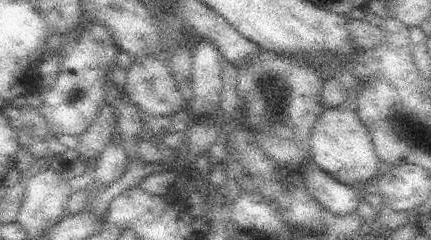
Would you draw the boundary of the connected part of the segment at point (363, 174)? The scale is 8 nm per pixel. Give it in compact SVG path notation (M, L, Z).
M351 108L324 109L311 128L311 154L319 168L356 191L371 178L379 176L381 162L369 130L361 122L357 111Z

